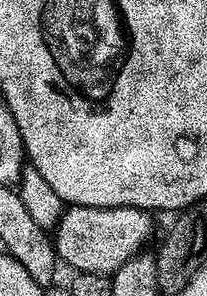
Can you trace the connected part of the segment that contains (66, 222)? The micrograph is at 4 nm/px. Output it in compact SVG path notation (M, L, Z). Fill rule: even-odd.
M70 206L62 213L62 219L54 225L52 229L52 243L54 251L58 254L58 259L63 265L71 264L75 273L80 272L100 272L103 274L113 274L120 266L124 266L124 262L128 262L128 258L137 256L139 252L147 247L146 243L150 240L150 235L154 232L154 224L150 221L151 213L140 208L89 208L88 206Z

